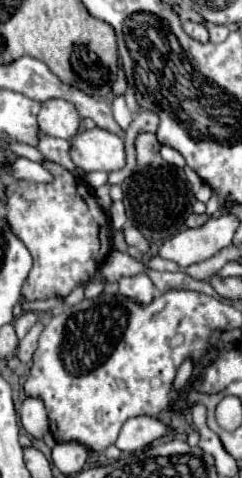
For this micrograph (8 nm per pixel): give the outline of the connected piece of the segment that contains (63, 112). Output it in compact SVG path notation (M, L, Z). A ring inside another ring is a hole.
M50 99L42 103L42 117L38 119L40 131L52 137L72 139L80 129L80 115L74 105L64 99Z

